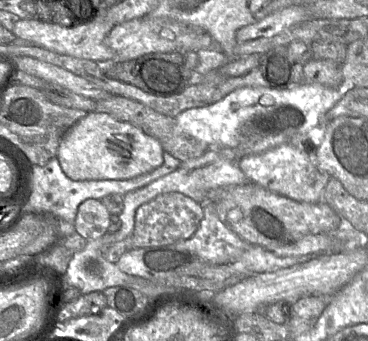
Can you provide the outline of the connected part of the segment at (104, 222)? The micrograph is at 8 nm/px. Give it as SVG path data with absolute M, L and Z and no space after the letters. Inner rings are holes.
M87 199L80 204L74 225L70 225L64 221L61 222L68 229L68 234L77 232L86 240L96 240L107 232L111 217L112 215L109 213L101 200Z

